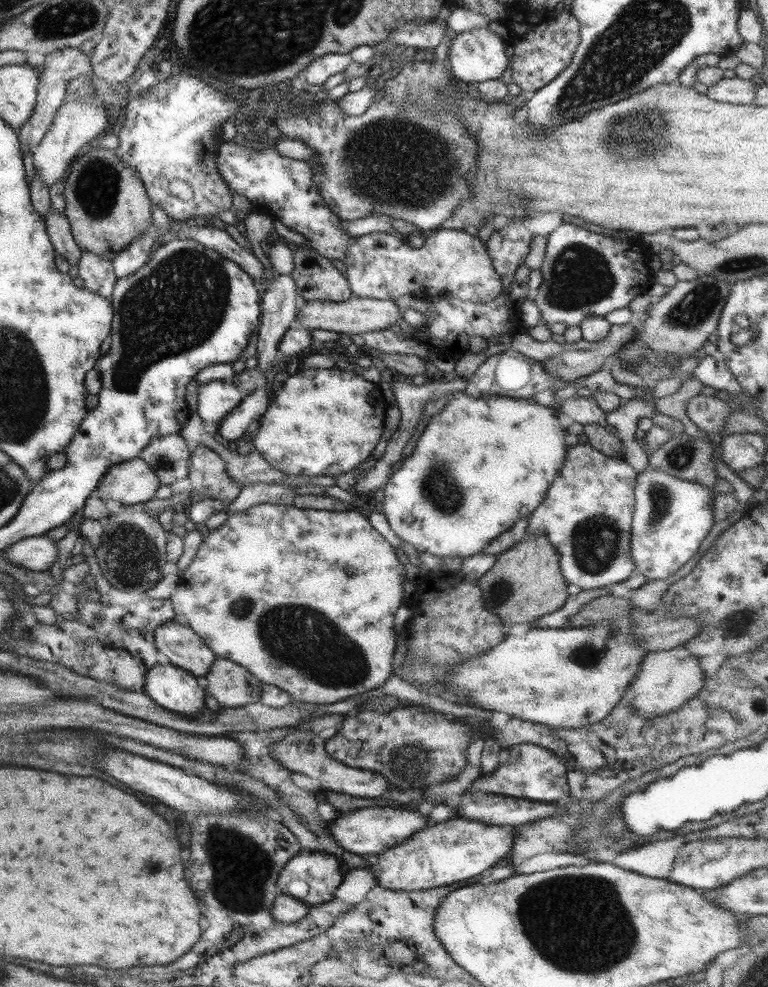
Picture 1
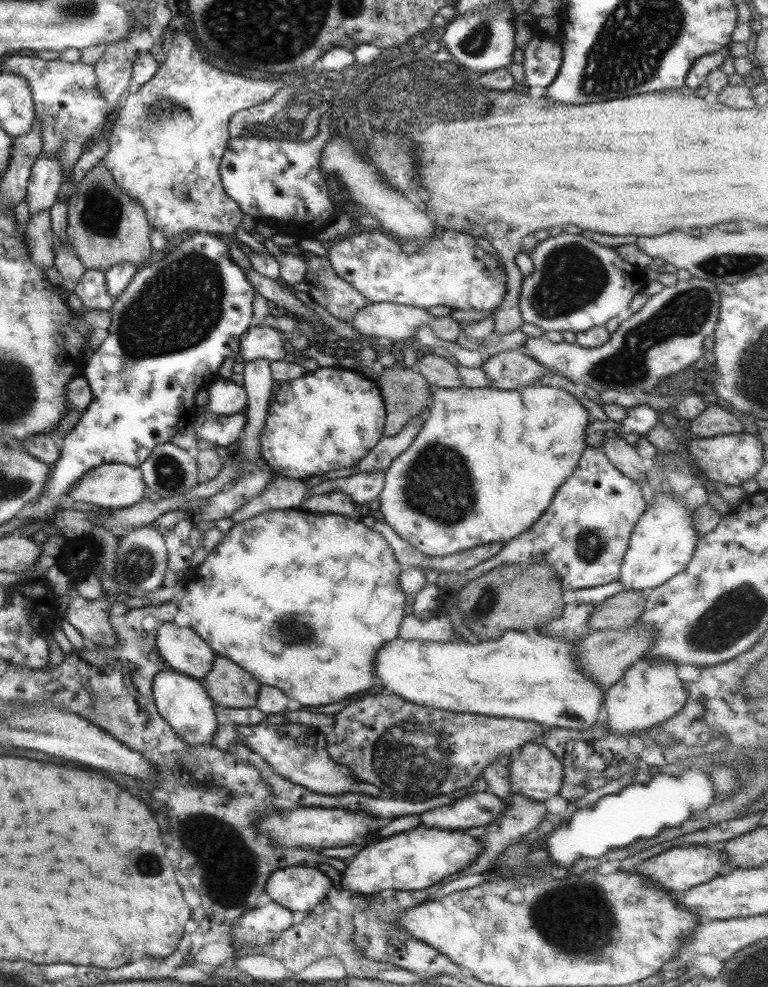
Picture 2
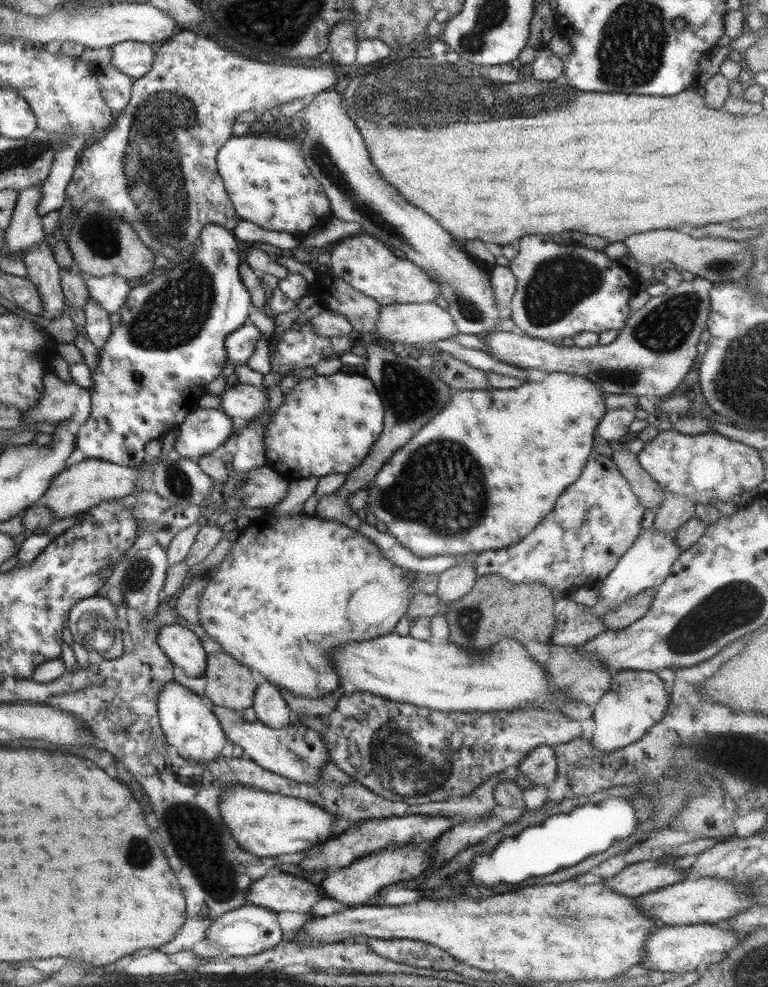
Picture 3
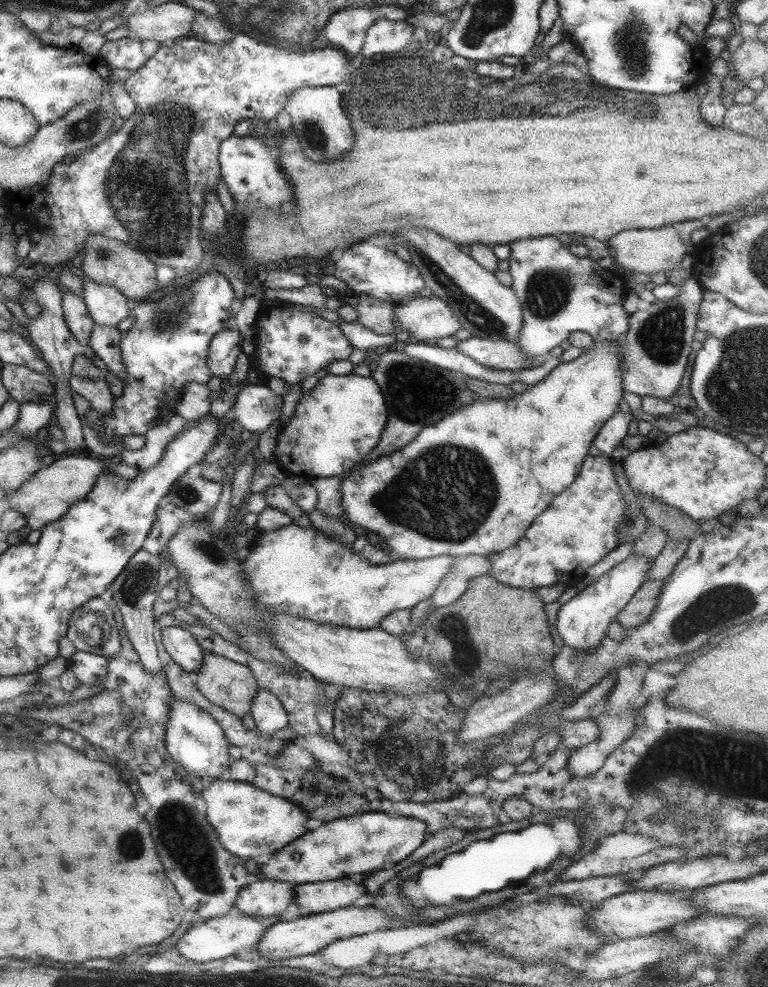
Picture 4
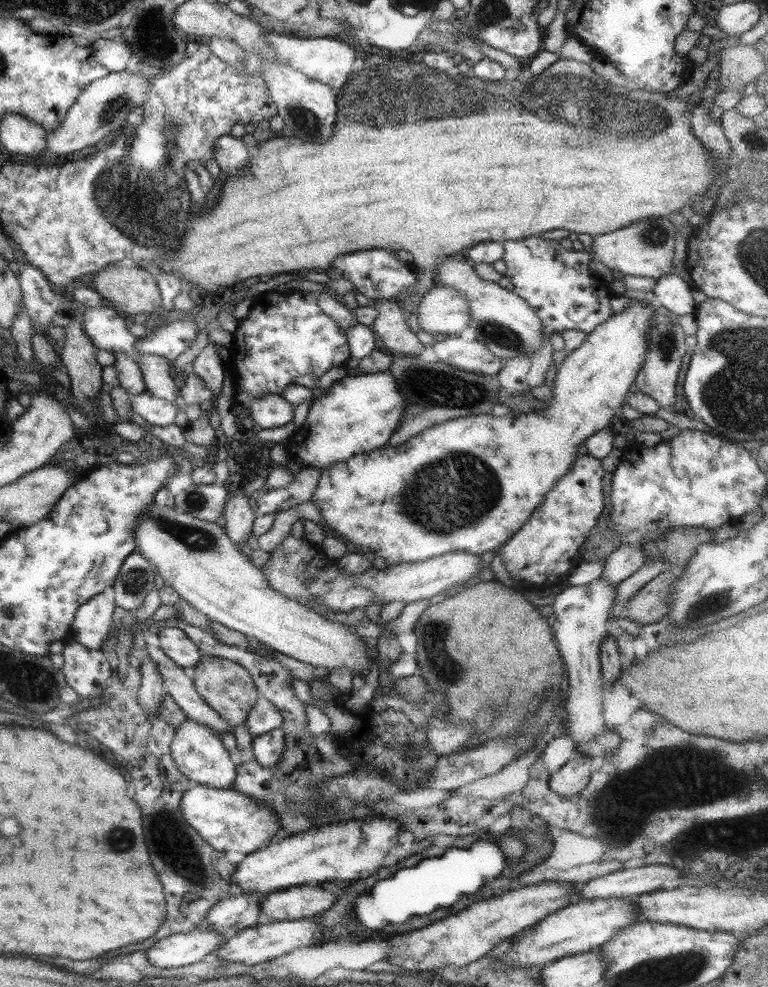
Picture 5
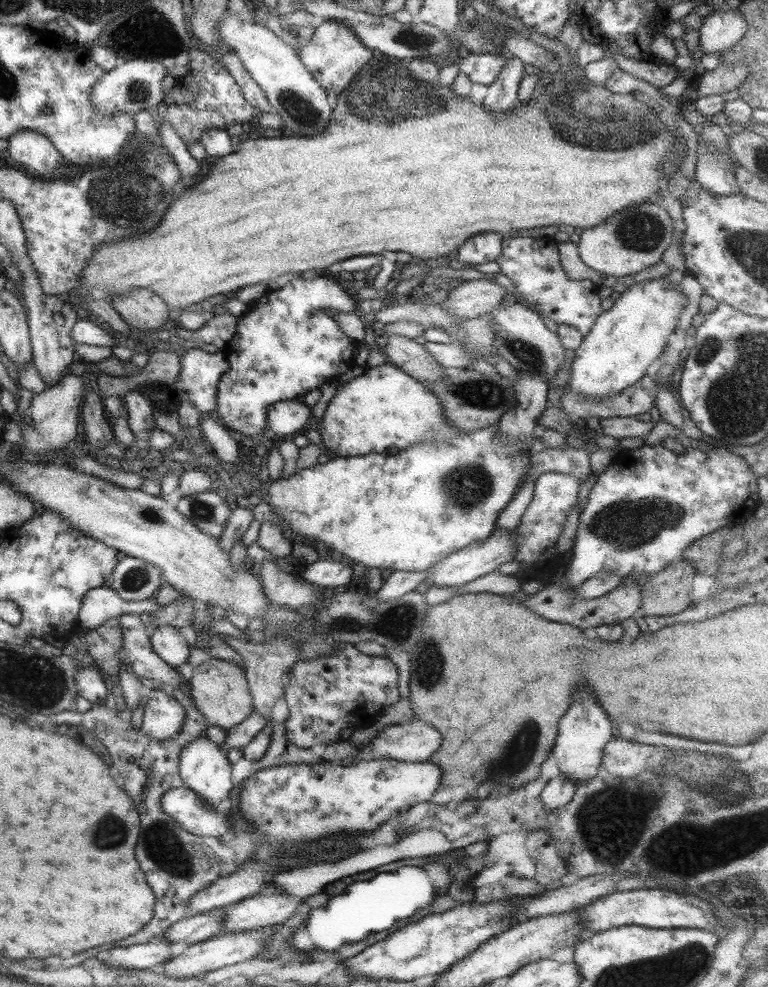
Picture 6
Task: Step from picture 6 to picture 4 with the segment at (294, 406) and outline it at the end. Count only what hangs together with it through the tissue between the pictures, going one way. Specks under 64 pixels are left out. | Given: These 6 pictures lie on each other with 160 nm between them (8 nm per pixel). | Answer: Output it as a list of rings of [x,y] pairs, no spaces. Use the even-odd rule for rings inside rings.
[[[243,381],[244,387],[237,393],[235,402],[230,412],[235,413],[236,430],[243,430],[249,433],[263,433],[278,420],[281,412],[281,397],[269,390],[266,384],[250,384]]]

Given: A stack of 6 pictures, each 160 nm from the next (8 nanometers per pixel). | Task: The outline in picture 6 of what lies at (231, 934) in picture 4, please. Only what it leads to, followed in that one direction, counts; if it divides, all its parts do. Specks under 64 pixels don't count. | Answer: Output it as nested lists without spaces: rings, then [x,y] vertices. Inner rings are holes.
[[[157,936],[149,938],[143,944],[112,948],[102,963],[111,968],[151,970],[162,966],[169,957],[171,957],[170,944],[164,938]]]

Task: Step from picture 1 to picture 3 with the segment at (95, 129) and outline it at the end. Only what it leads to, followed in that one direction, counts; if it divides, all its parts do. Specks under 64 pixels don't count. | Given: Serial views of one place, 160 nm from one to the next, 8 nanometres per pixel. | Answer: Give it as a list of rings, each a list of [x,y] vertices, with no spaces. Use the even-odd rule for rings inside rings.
[[[35,185],[17,193],[9,226],[2,230],[2,250],[7,255],[23,254],[34,244],[50,237],[44,219],[36,213],[40,187]]]

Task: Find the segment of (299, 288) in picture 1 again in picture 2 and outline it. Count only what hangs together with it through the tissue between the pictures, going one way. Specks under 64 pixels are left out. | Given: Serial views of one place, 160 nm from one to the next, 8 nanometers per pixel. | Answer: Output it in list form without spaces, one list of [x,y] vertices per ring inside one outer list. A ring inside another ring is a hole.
[[[314,255],[306,264],[303,282],[308,285],[307,294],[331,316],[348,322],[360,308],[369,304],[334,273],[326,257]]]

